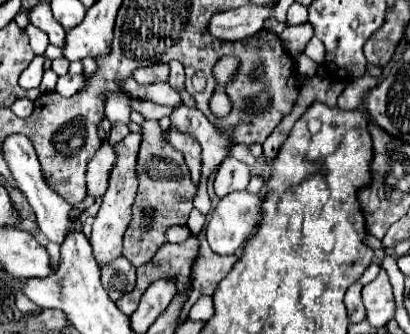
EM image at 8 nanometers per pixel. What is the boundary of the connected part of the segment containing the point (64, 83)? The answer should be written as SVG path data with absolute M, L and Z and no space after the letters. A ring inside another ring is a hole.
M67 73L65 77L59 77L55 91L61 93L63 97L71 97L81 89L81 85L83 85L83 75L69 75Z

